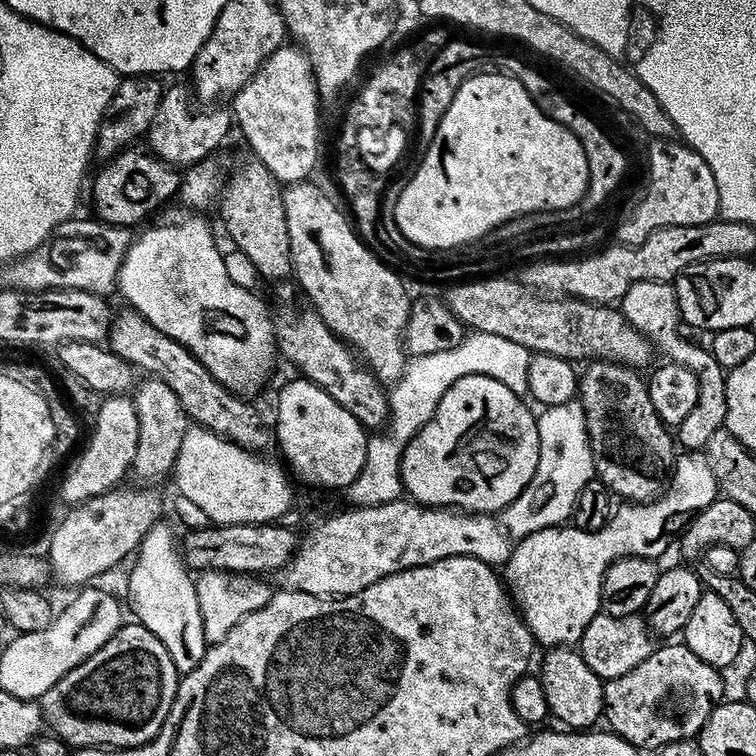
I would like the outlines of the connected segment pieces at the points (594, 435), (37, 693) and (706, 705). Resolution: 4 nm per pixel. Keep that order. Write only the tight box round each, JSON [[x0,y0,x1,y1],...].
[[578,371,678,505],[2,586,121,702],[604,646,721,750]]

